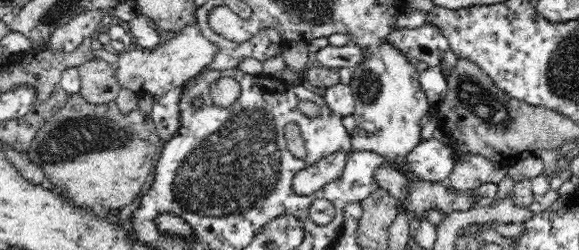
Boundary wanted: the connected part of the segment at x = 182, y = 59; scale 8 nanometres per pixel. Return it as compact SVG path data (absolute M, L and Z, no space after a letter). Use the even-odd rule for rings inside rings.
M189 23L180 30L179 34L165 37L164 41L153 50L133 46L113 54L100 47L99 50L94 50L94 55L95 58L103 59L113 67L121 87L129 88L140 95L163 96L169 90L181 87L185 81L201 73L209 62L213 62L217 52L219 47L205 38L196 25Z

